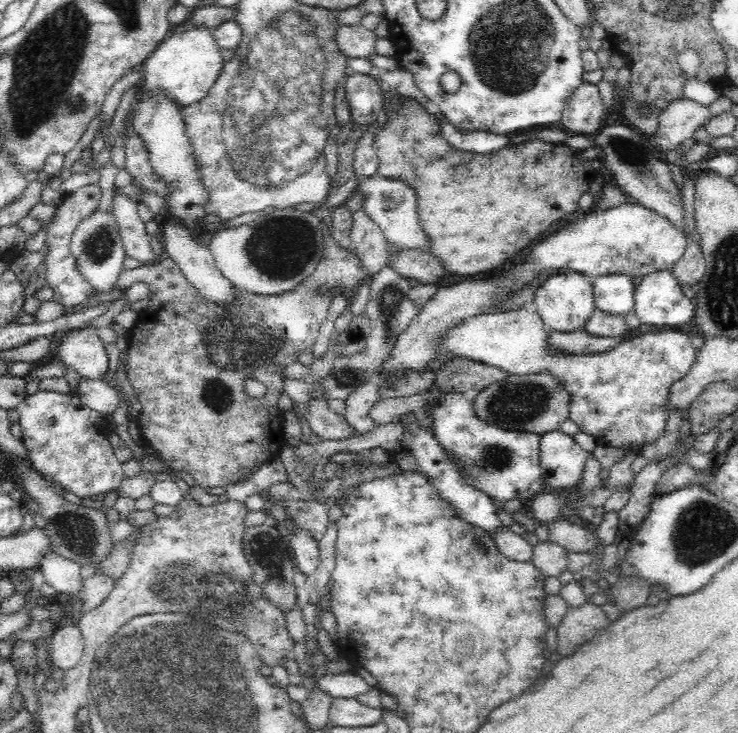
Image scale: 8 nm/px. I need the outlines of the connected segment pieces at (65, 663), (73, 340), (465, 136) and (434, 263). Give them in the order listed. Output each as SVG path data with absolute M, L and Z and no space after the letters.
M66 624L66 627L55 628L48 640L50 668L66 671L82 659L85 640L78 626Z
M89 327L58 334L55 349L66 366L72 366L81 378L103 380L108 358L97 330Z
M438 112L434 116L440 120L442 137L461 151L486 154L500 150L509 143L507 136L489 134L486 130L472 130L472 132L463 133L450 124L442 112Z
M414 249L400 250L388 267L400 273L404 278L416 278L421 284L439 282L448 272L430 252Z

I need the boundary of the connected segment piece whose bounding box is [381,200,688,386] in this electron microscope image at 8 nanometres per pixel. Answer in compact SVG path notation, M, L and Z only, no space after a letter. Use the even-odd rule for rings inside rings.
M631 200L616 209L598 209L542 239L520 264L499 276L438 287L436 294L410 322L406 332L398 336L391 353L381 362L381 373L389 378L387 386L394 386L396 382L406 380L408 372L426 370L428 362L440 357L438 342L449 331L468 321L468 318L494 313L498 300L508 298L512 292L522 290L532 281L541 280L539 275L546 270L570 269L591 280L611 274L630 275L638 281L648 273L676 265L683 258L687 244L686 237L672 222L640 203Z

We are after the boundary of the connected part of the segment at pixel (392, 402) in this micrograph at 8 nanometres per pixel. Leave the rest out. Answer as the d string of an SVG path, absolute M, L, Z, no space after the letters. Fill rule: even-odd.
M432 389L431 391L423 391L418 395L382 399L373 404L368 415L372 417L376 425L396 423L404 414L416 412L425 407L428 398L436 398L441 393L442 391L438 389Z

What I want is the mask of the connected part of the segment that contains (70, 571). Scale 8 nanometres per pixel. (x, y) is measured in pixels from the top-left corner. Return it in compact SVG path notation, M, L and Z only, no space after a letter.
M50 551L42 554L37 570L43 574L45 582L54 588L56 596L64 598L69 595L80 598L81 605L84 599L82 599L83 579L80 568L77 562L68 561L65 557Z

